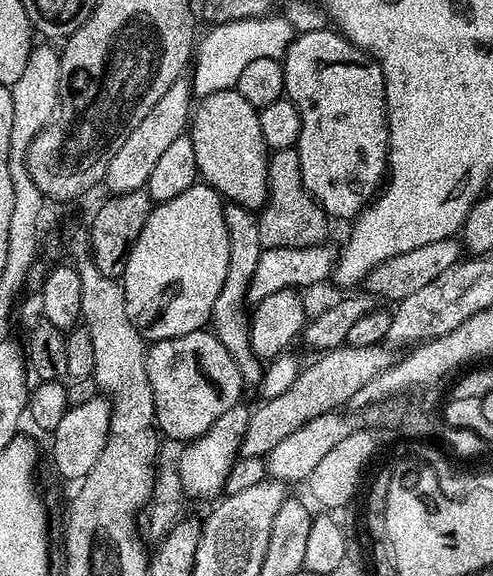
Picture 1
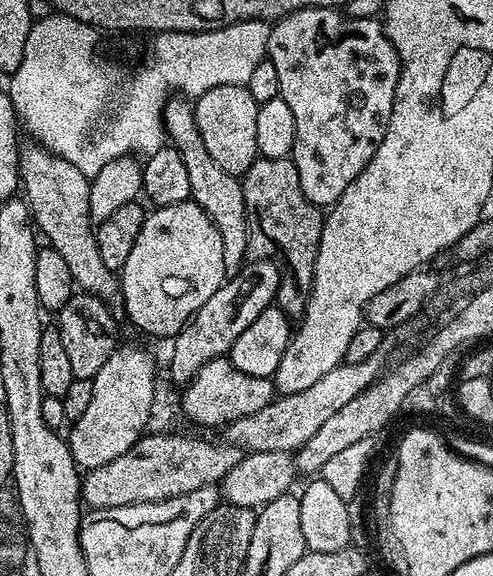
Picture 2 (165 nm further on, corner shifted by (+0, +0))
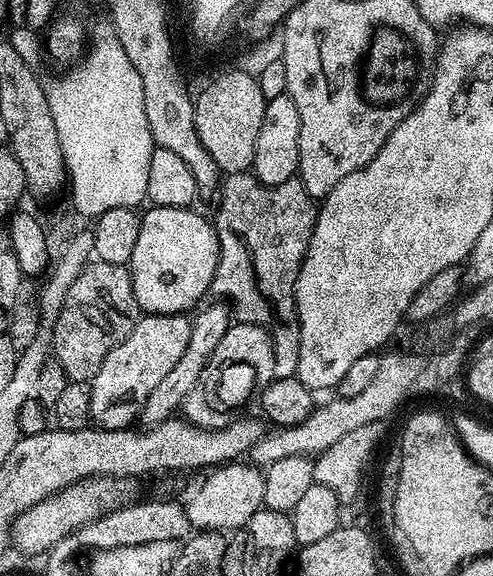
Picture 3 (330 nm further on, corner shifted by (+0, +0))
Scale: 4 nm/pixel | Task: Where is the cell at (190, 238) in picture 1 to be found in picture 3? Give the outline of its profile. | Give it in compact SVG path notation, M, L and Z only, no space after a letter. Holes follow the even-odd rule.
M155 206L149 207L149 212L146 211L140 218L140 229L138 230L138 243L134 245L134 254L130 261L130 271L132 274L132 289L134 290L134 298L138 302L141 313L153 316L154 314L174 314L175 312L184 314L189 310L191 304L199 305L201 301L209 295L212 287L212 279L216 273L216 268L220 265L220 243L216 237L215 227L204 216L199 216L196 210L192 208L158 208Z

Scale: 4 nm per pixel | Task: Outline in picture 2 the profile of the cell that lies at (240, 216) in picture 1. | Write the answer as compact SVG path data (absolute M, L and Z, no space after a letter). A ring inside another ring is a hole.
M172 98L164 106L164 135L167 143L182 154L182 163L190 173L190 199L206 210L210 222L218 226L222 237L222 266L228 276L236 276L246 263L248 251L248 231L246 230L246 206L244 205L244 185L241 177L226 174L214 158L206 151L202 143L202 134L198 134L195 107L187 99Z

